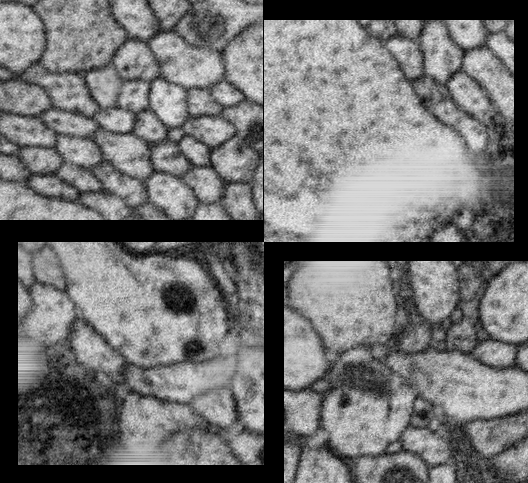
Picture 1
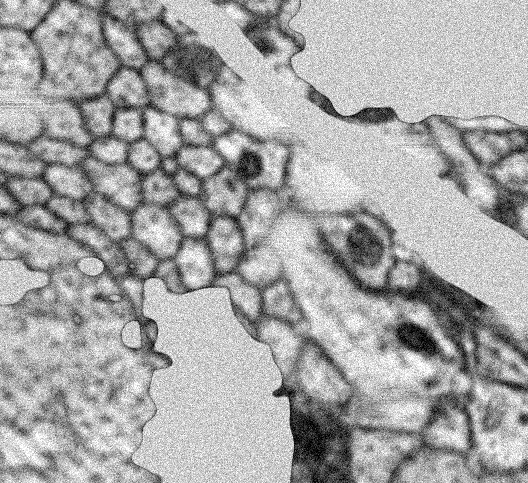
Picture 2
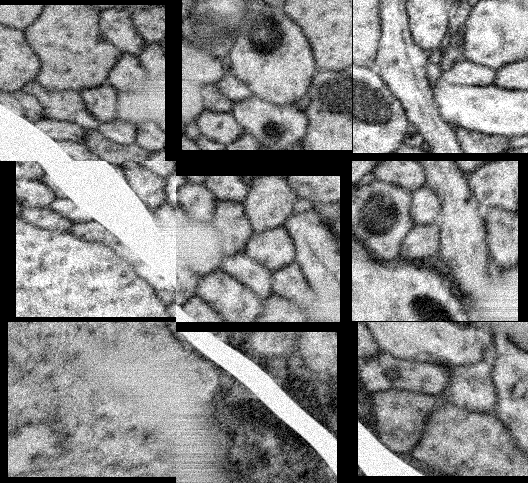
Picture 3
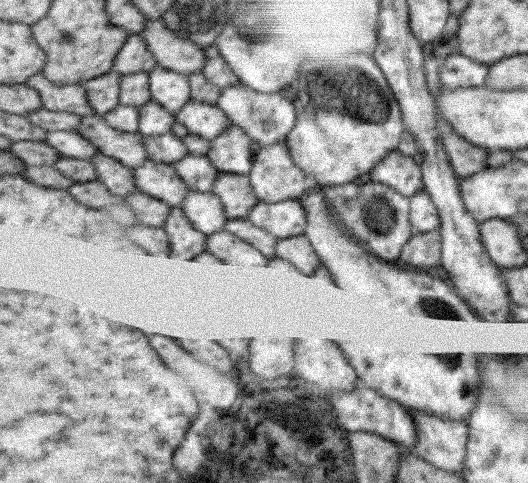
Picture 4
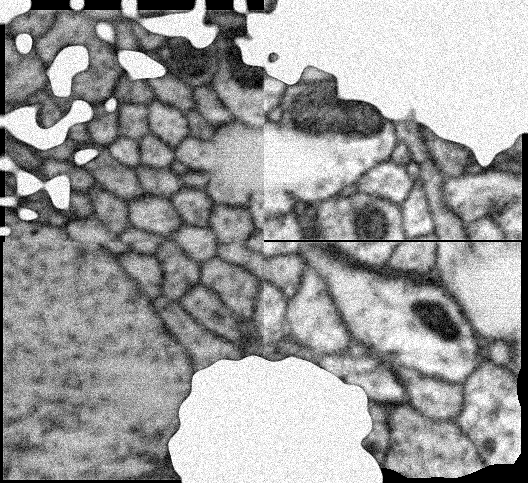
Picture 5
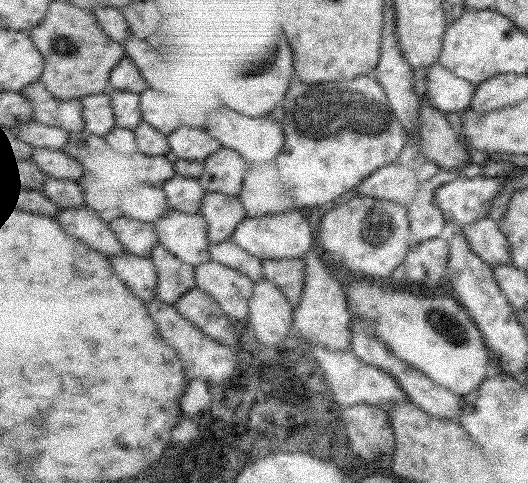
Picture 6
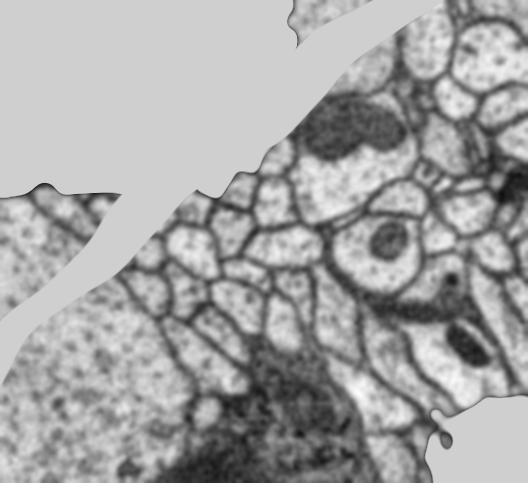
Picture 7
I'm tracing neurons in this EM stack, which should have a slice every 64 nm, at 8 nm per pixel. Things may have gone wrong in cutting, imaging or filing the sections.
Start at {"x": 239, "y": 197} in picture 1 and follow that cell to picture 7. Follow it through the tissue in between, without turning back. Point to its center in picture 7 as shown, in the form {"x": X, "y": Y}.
{"x": 234, "y": 227}

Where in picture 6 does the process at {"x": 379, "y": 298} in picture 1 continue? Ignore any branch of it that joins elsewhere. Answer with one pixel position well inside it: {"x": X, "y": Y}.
{"x": 337, "y": 24}

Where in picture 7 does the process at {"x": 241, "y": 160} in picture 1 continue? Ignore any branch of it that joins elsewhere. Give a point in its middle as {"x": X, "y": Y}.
{"x": 238, "y": 184}

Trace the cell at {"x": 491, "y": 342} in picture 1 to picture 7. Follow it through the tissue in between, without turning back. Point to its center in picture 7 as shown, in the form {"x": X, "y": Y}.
{"x": 458, "y": 104}

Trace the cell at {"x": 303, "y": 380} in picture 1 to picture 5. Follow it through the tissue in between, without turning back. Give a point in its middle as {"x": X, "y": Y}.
{"x": 260, "y": 79}

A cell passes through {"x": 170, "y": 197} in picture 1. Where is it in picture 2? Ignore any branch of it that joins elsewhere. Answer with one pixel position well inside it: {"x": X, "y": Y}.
{"x": 156, "y": 227}

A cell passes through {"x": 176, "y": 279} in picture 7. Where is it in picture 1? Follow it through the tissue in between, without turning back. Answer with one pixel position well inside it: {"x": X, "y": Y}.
{"x": 444, "y": 58}

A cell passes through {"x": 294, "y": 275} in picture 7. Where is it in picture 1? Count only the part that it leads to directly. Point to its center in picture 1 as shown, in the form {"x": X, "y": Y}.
{"x": 47, "y": 267}

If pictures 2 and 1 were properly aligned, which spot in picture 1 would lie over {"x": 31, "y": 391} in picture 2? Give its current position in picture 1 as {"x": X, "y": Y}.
{"x": 290, "y": 156}

